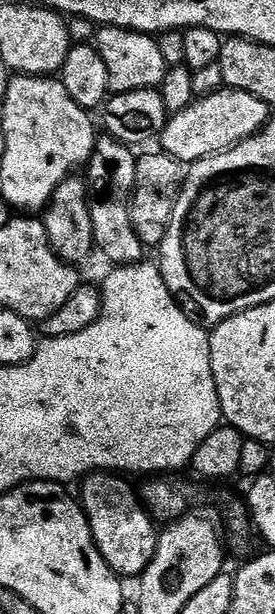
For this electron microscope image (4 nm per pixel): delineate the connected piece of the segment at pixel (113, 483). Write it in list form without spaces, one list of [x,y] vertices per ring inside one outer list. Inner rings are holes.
[[[116,471],[88,474],[80,482],[79,500],[89,520],[95,543],[114,573],[122,579],[137,579],[155,559],[159,528],[152,512],[143,504],[138,490],[136,493],[129,481],[132,480]]]

